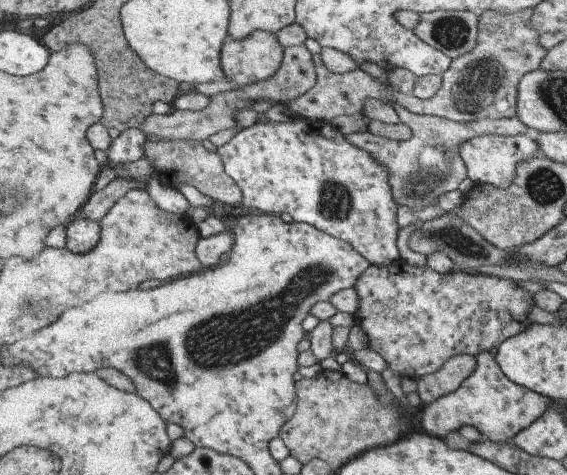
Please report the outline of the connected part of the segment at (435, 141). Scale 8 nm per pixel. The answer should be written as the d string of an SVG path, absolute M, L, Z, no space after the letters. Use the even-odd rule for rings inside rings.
M396 103L393 106L398 110L403 124L411 128L411 138L406 141L389 140L370 131L347 136L347 138L389 167L396 201L415 211L423 210L425 206L439 207L438 198L442 194L459 188L461 182L469 177L468 167L460 155L461 145L465 141L484 134L511 136L525 135L531 131L531 128L518 116L508 119L486 118L471 122L455 122L448 118L417 114Z

